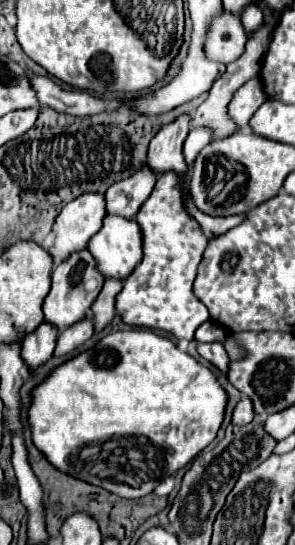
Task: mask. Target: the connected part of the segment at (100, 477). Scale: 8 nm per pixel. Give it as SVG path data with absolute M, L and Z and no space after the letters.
M127 329L127 331L117 331L117 333L103 337L93 349L83 351L77 357L73 357L71 361L63 363L61 367L57 367L51 373L51 377L45 383L35 387L33 403L29 409L29 425L31 425L31 433L33 433L33 443L59 471L69 473L81 481L93 483L97 487L103 487L119 497L137 499L137 497L149 495L159 485L161 479L175 475L181 467L185 467L199 451L203 451L215 439L215 435L223 423L223 417L225 417L227 401L229 401L229 395L217 381L217 375L209 367L195 361L189 353L181 351L169 337L157 335L155 331L149 331L149 329Z

